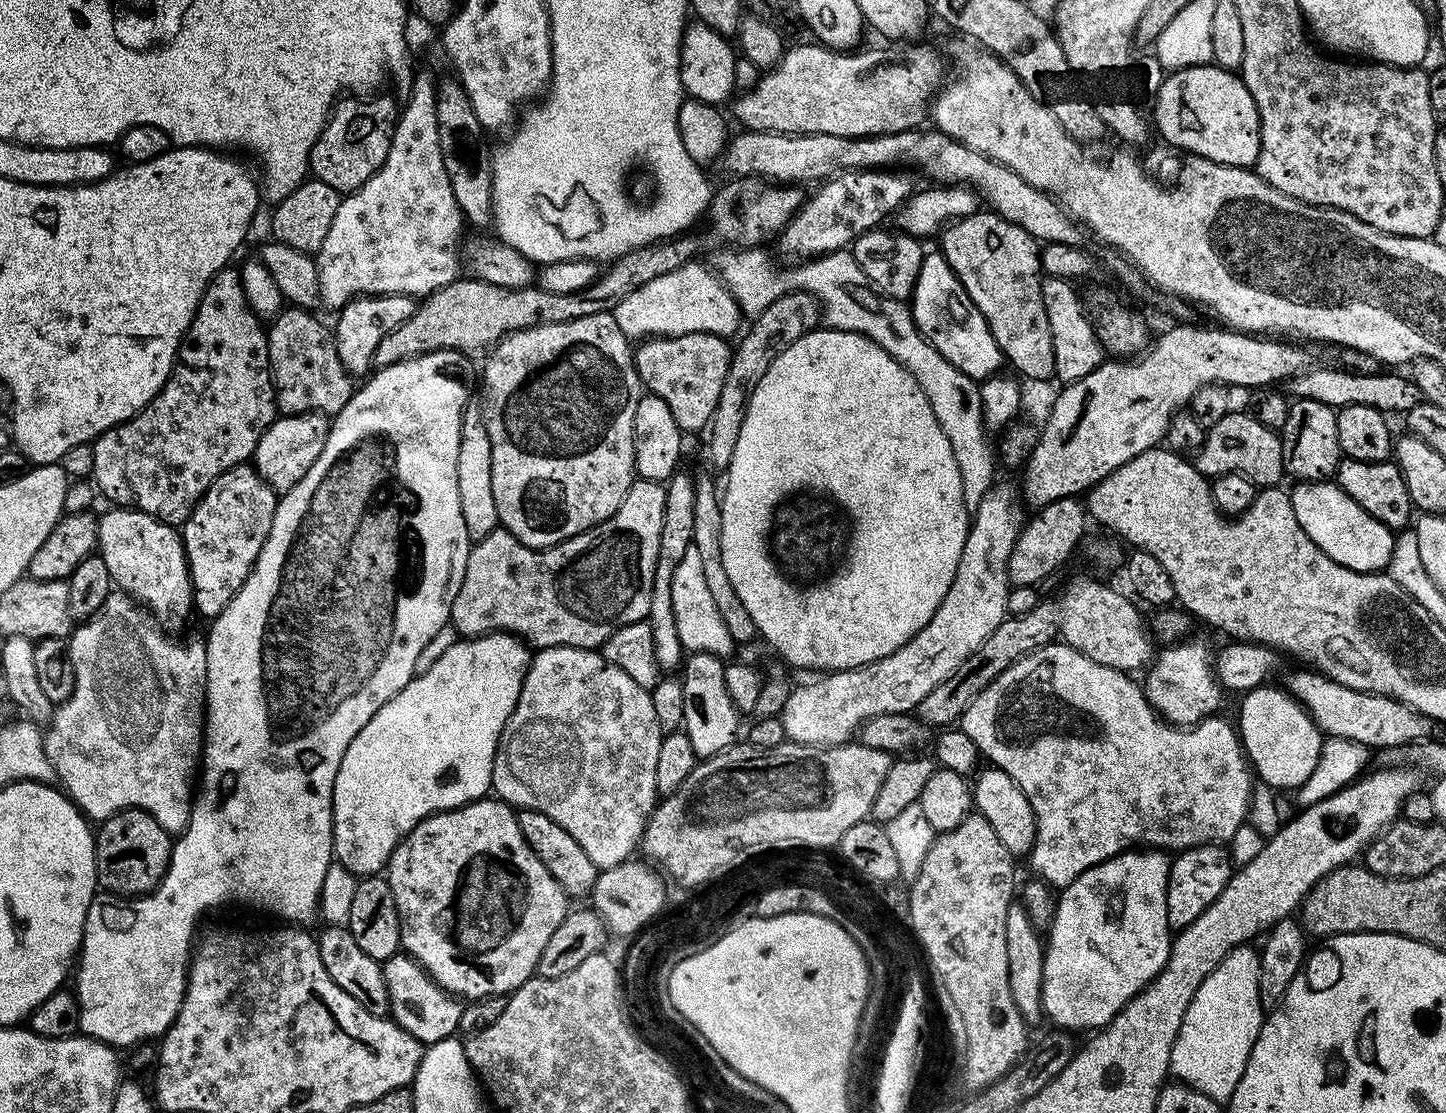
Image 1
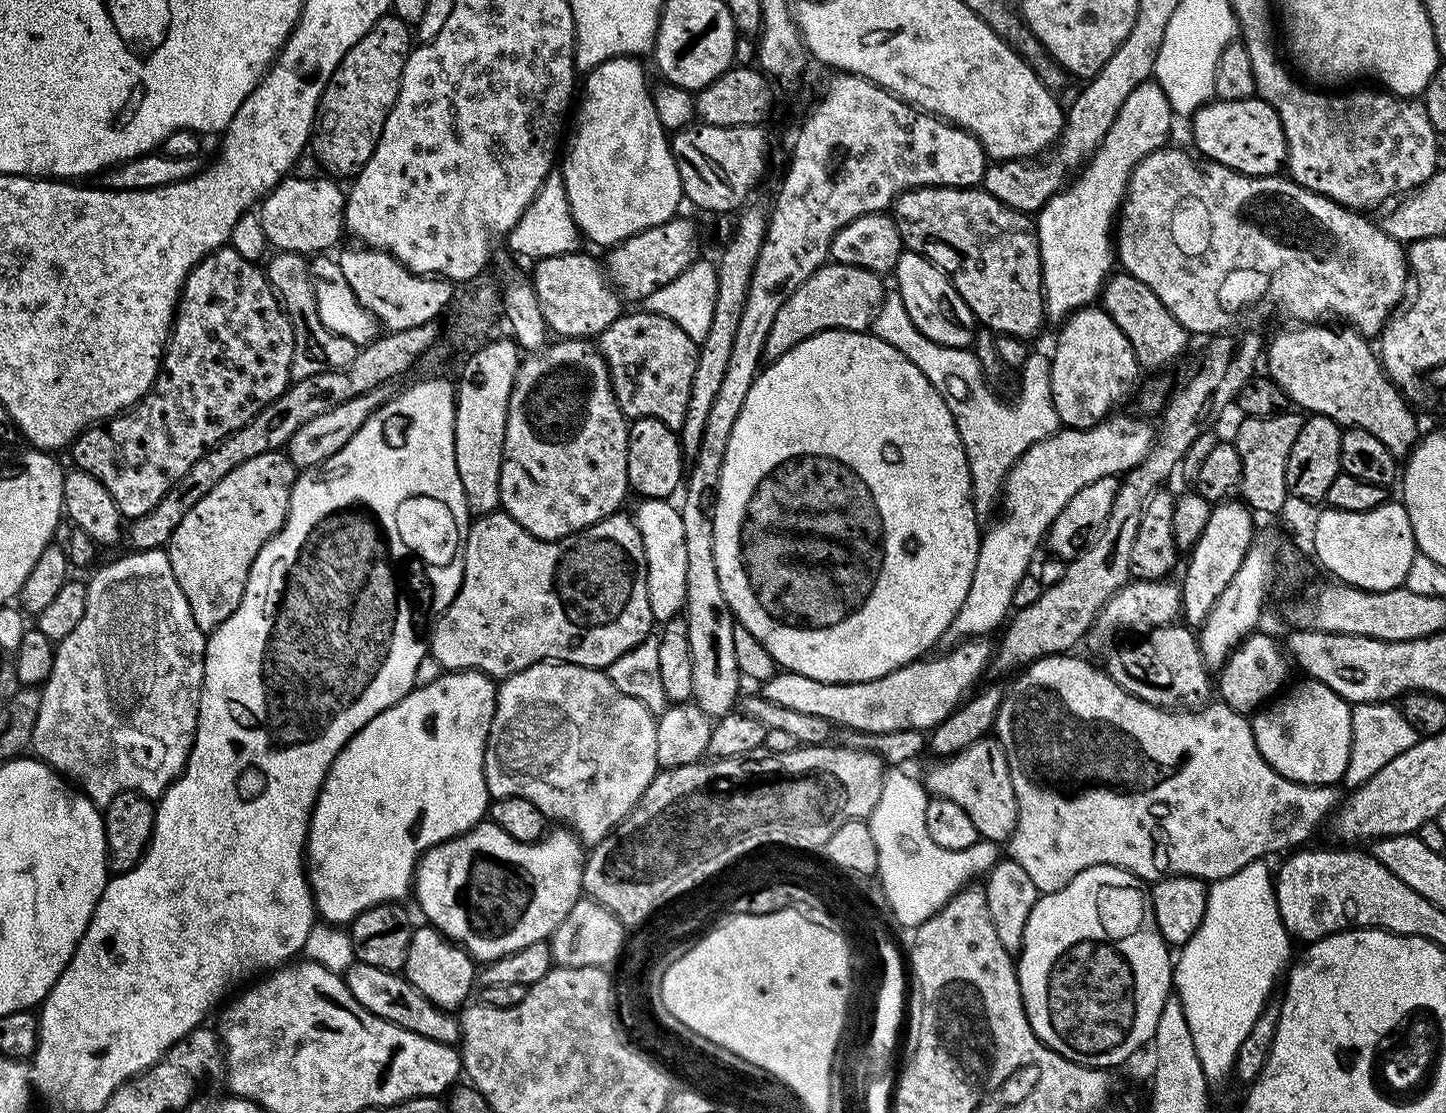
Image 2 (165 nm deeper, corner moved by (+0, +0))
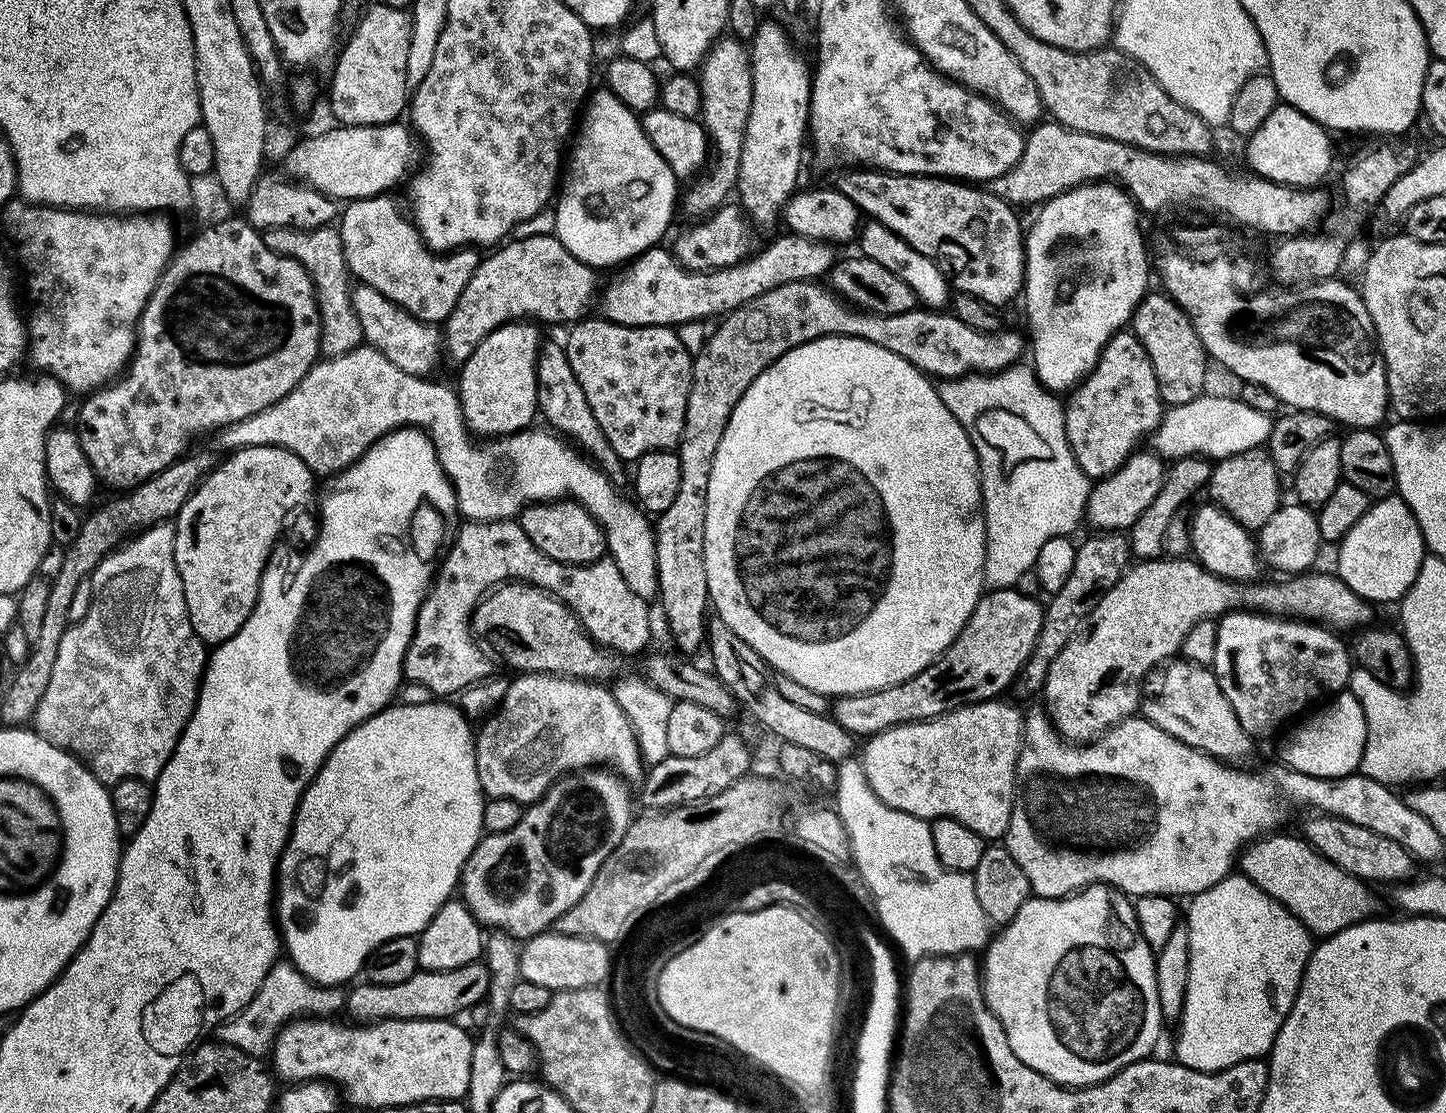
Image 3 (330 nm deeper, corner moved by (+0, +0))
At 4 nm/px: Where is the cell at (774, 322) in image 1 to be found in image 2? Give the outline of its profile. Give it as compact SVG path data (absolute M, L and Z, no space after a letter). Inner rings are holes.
M825 262L818 271L810 274L794 294L782 302L782 310L774 317L774 326L764 343L764 356L775 358L786 354L803 340L819 332L863 332L871 325L876 311L886 295L884 280L869 269L856 265Z

